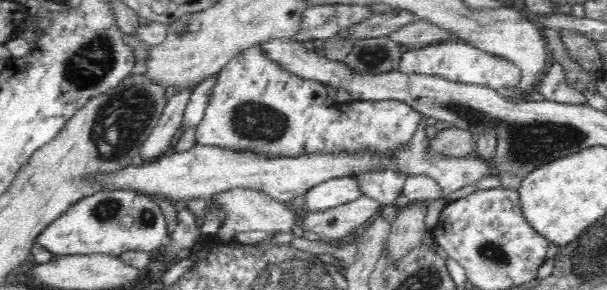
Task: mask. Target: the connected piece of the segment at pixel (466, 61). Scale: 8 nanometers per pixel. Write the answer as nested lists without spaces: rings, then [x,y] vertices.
[[[458,40],[434,43],[424,49],[410,48],[400,60],[399,71],[418,75],[440,76],[462,84],[476,84],[500,90],[514,88],[520,82],[522,72],[512,62],[482,51],[476,45]]]

